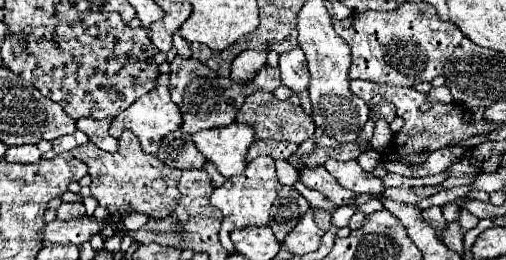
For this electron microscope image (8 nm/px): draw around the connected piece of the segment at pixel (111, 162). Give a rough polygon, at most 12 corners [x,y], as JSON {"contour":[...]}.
{"contour":[[130,130],[114,154],[92,142],[72,154],[88,166],[92,198],[110,214],[166,218],[180,172],[142,152]]}

